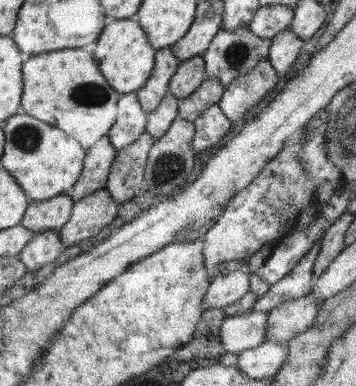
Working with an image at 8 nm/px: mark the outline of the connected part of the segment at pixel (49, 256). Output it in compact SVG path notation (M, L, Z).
M58 229L48 230L39 233L33 241L29 242L21 258L25 260L29 270L37 273L41 268L55 263L67 248Z

